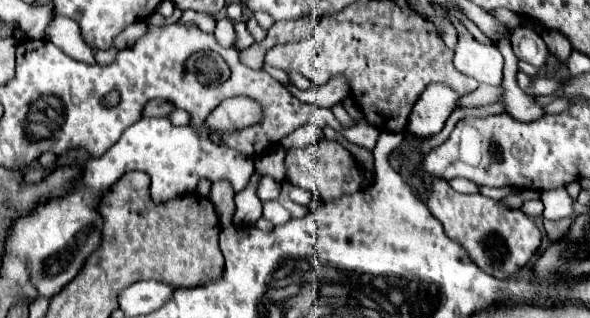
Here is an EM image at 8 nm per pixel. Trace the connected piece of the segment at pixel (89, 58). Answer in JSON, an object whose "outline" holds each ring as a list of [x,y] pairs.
{"outline":[[[54,18],[46,28],[46,38],[58,48],[62,48],[62,52],[72,56],[74,60],[96,64],[94,52],[84,44],[78,32],[78,24],[74,24],[70,18]]]}

